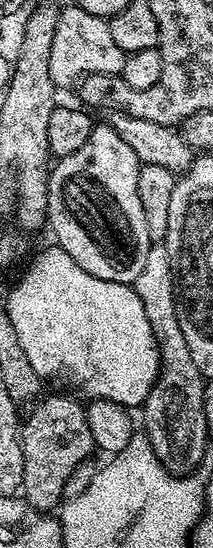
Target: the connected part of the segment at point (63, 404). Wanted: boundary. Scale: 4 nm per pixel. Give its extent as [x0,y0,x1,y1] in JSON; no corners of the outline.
[20,395,95,513]

